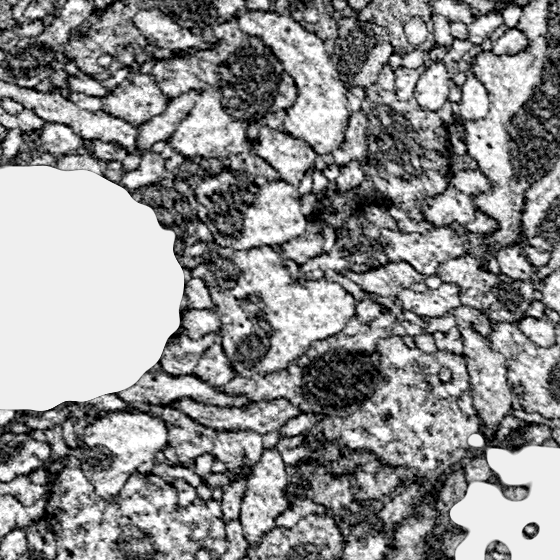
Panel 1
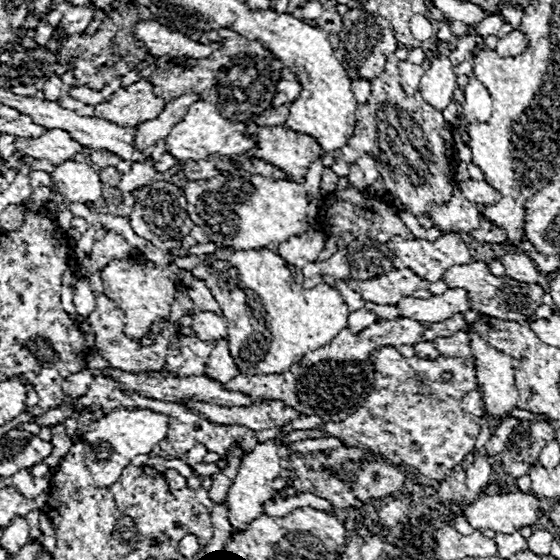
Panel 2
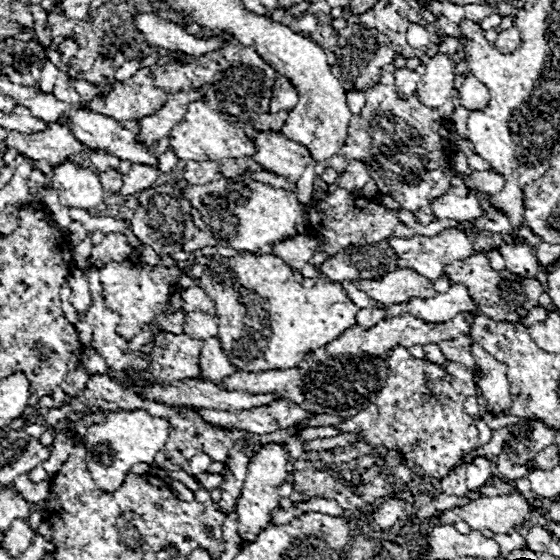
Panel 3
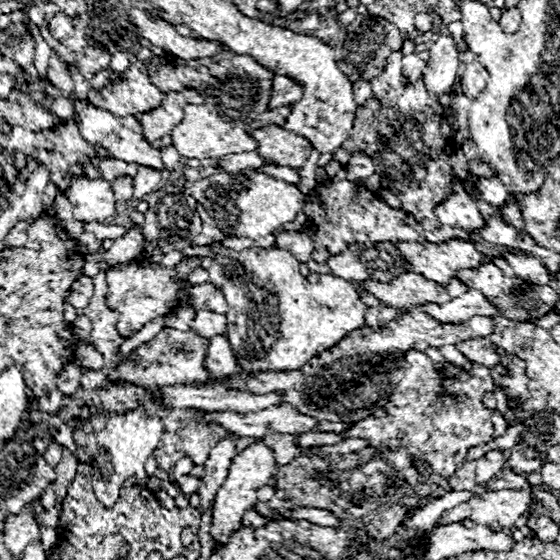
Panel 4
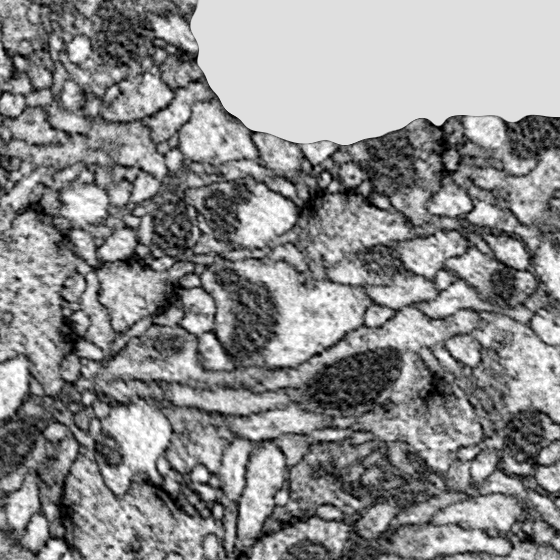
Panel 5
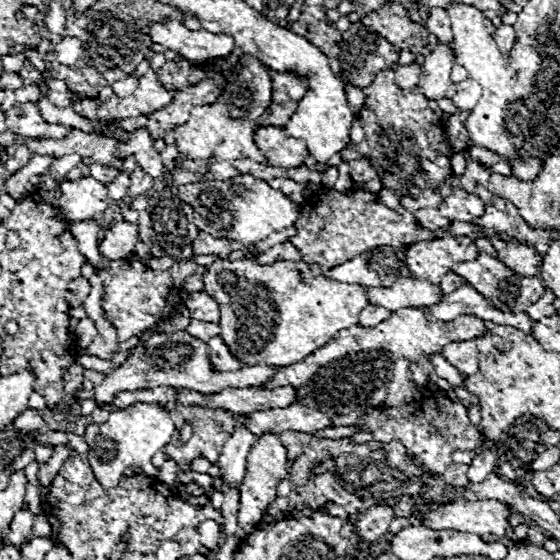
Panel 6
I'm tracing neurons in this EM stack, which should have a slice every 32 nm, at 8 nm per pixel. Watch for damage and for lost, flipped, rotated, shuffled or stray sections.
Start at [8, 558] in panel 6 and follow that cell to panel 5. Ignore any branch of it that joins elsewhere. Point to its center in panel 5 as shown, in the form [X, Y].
[21, 559]

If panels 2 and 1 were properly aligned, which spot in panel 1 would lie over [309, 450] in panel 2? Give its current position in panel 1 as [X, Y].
[314, 454]

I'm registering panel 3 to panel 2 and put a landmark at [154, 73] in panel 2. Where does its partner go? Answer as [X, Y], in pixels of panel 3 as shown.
[151, 65]

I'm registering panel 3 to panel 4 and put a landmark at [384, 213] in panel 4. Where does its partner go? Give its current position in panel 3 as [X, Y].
[382, 215]

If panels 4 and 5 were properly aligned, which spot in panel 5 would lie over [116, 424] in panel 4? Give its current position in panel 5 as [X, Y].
[120, 414]

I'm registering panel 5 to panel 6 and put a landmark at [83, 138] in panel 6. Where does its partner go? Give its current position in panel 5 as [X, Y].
[89, 145]

